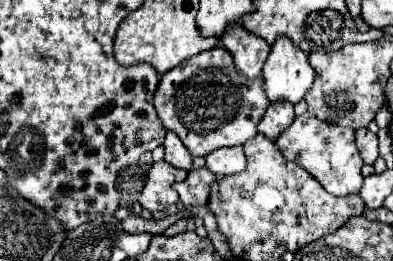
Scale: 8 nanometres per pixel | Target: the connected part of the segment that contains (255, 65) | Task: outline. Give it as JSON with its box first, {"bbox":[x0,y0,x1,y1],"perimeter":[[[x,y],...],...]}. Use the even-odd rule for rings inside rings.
{"bbox":[221,25,271,79],"perimeter":[[[233,25],[221,39],[221,45],[231,53],[235,67],[249,79],[261,77],[261,69],[269,57],[271,47],[259,37],[245,33],[243,25]]]}

